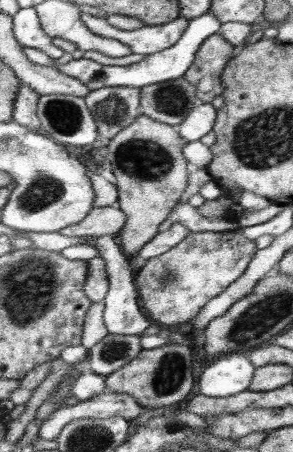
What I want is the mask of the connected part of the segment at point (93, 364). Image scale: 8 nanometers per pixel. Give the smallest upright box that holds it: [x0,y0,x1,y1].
[88,334,141,376]

